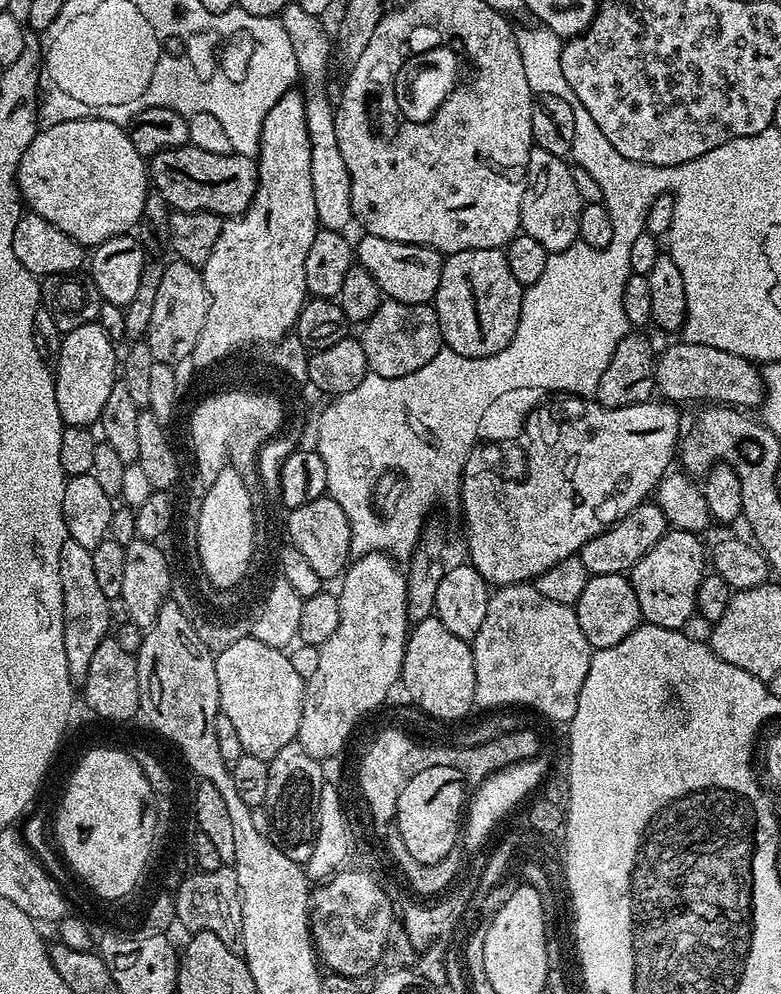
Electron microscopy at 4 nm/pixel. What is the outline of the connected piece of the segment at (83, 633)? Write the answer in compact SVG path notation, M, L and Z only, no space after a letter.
M73 540L62 542L62 558L60 559L60 577L62 578L62 602L64 603L64 641L66 642L66 658L68 674L73 681L83 681L90 670L90 658L94 658L94 650L106 639L113 623L108 609L108 597L102 594L94 574L92 549L82 546Z

